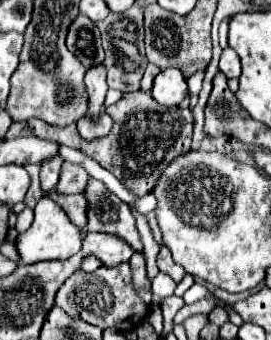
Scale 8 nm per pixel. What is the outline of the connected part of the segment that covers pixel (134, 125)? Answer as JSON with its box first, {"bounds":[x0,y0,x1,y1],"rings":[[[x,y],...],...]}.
{"bounds":[28,92,192,196],"rings":[[[130,92],[120,102],[106,108],[106,112],[112,116],[114,126],[108,136],[96,138],[92,142],[80,138],[76,124],[68,126],[52,126],[38,118],[28,120],[30,130],[38,138],[56,140],[60,144],[66,144],[70,148],[82,150],[90,158],[94,158],[102,168],[112,172],[134,196],[146,196],[154,190],[158,184],[158,178],[162,172],[170,166],[172,160],[178,156],[188,154],[190,142],[192,142],[192,112],[188,108],[166,108],[160,106],[148,92]]]}

